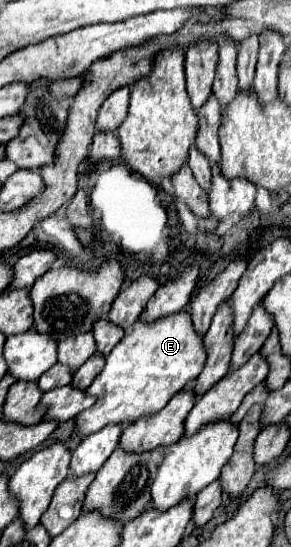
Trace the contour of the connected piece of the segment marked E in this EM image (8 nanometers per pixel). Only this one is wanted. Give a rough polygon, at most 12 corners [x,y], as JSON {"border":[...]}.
{"border":[[187,310],[139,318],[87,388],[89,436],[159,412],[205,366]]}

